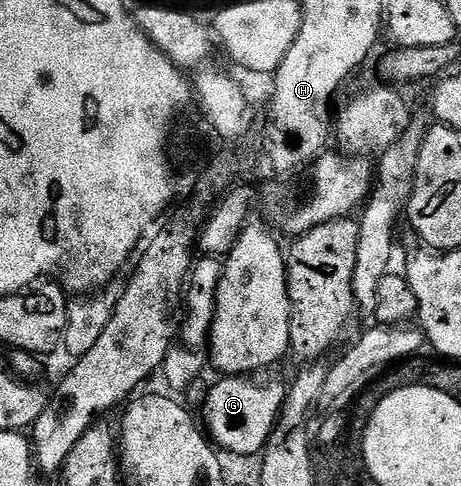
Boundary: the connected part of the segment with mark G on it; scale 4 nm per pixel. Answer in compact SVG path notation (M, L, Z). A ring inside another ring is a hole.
M221 377L205 395L204 430L221 451L231 454L260 455L273 432L281 407L285 404L286 384L273 379L270 383L256 383L253 377Z

